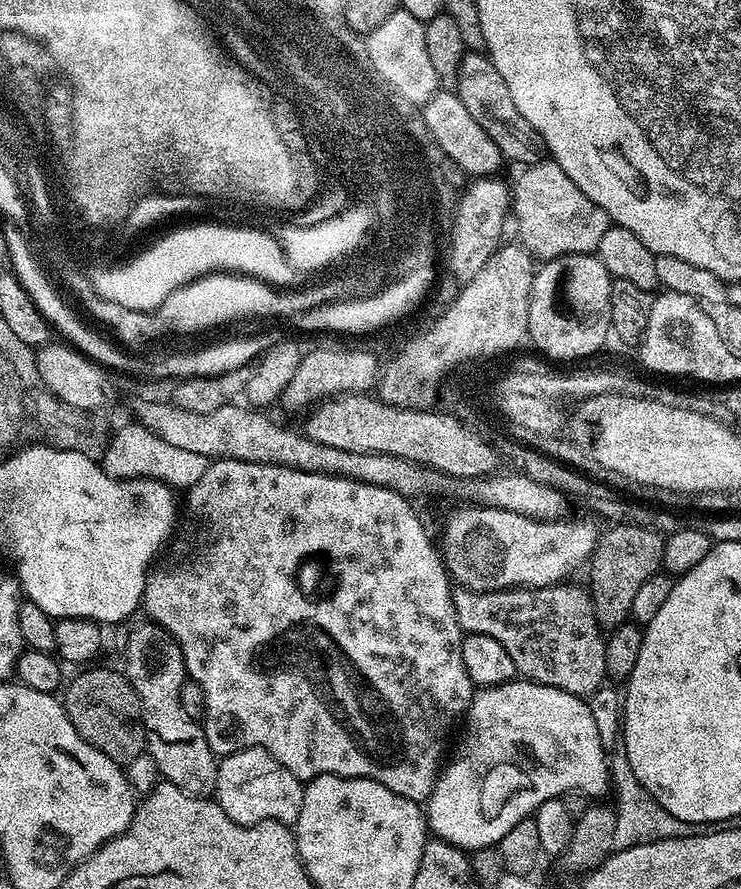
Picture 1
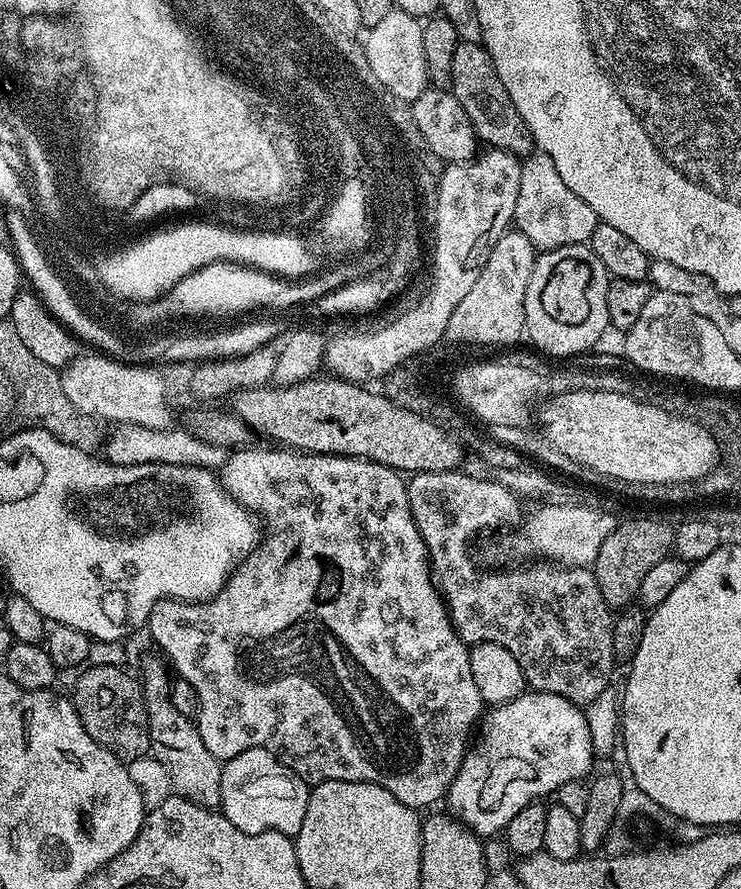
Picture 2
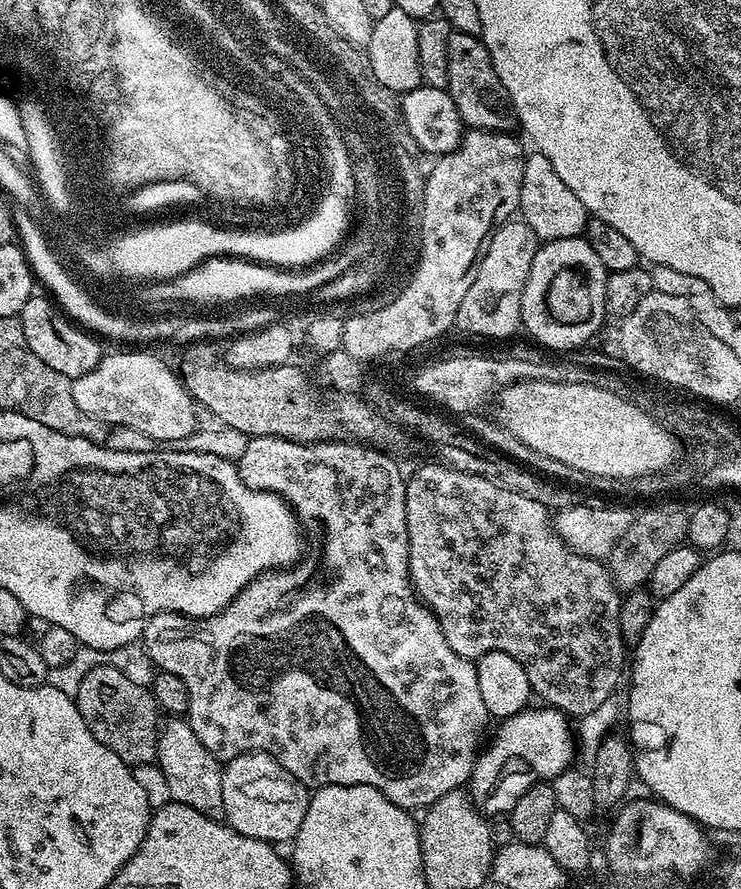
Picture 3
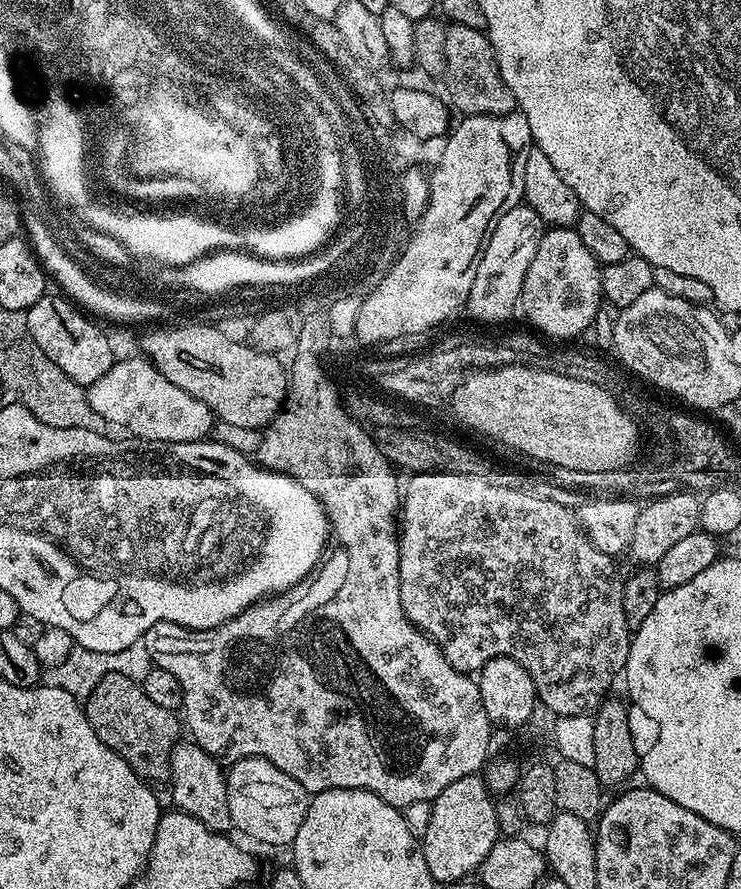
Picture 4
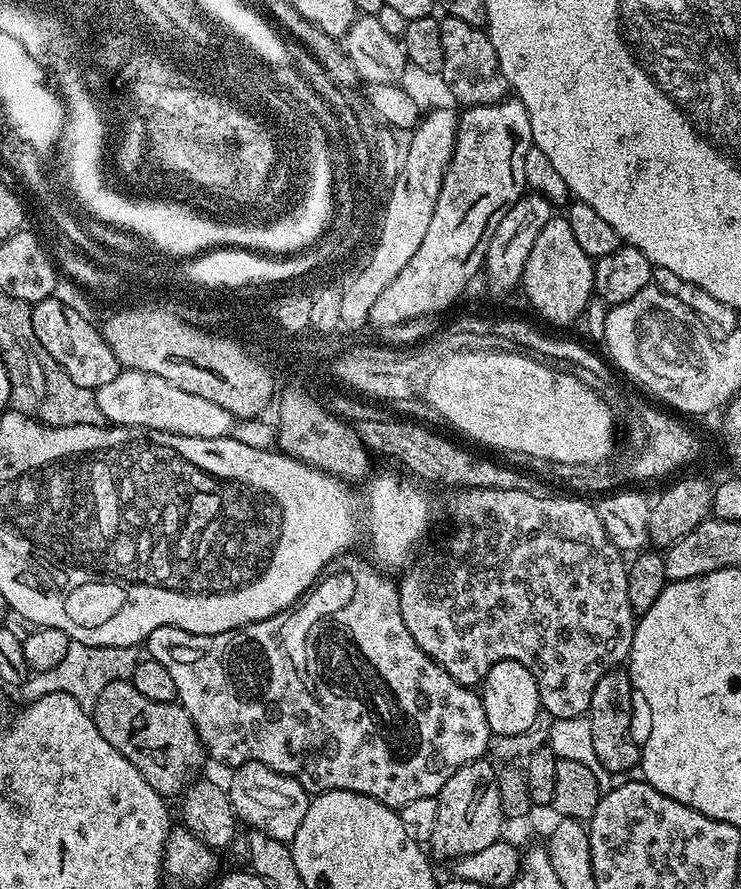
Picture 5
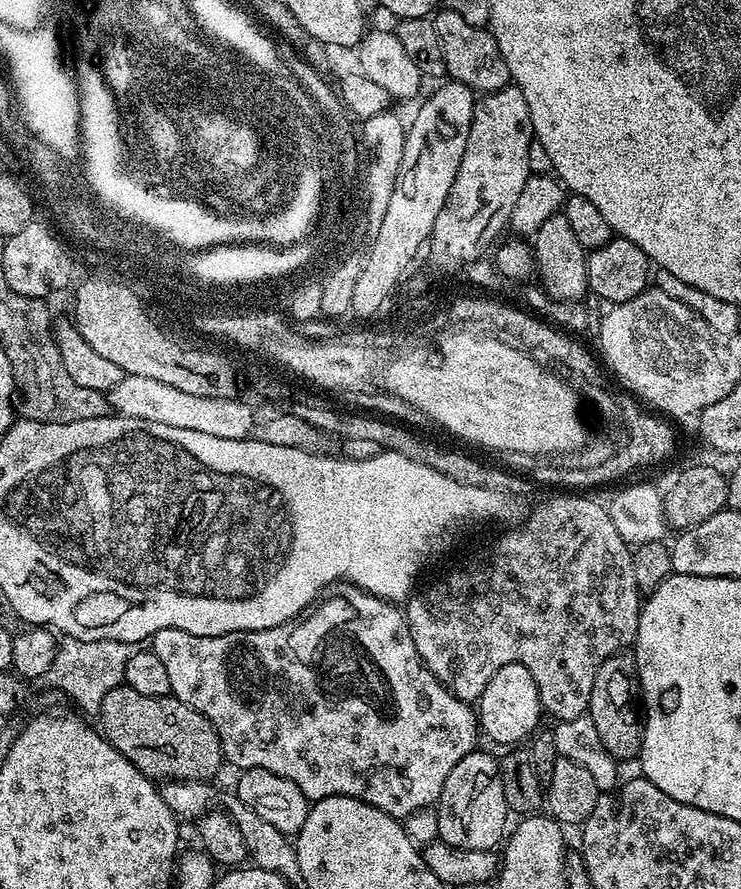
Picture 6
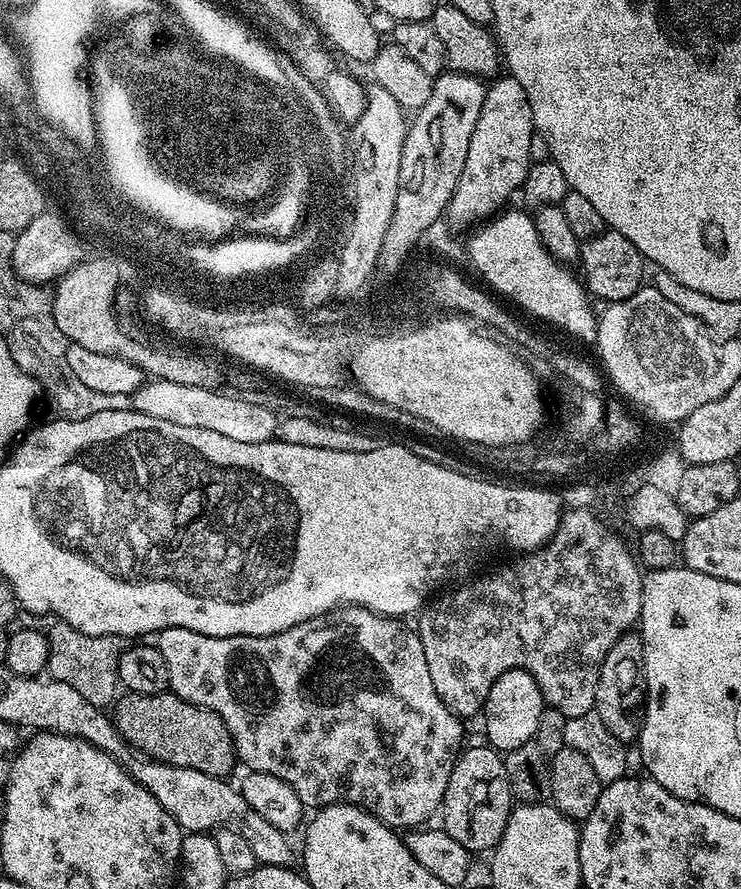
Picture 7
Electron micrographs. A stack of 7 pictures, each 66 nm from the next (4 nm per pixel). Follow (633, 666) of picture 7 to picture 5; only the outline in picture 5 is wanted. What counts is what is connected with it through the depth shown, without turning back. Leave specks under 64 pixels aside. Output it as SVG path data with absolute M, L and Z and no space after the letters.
M624 670L607 672L594 686L594 698L590 698L586 717L593 734L594 753L599 767L611 774L628 772L640 762L642 748L638 740L636 744L632 737L632 700L634 701L632 679Z

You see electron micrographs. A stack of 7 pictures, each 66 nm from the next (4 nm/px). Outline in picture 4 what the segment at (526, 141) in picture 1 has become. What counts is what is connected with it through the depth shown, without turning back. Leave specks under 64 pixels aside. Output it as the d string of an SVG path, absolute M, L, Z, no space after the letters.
M449 23L446 30L446 70L442 77L443 83L448 83L448 96L453 109L465 116L505 116L508 112L517 111L514 94L510 94L510 86L500 77L500 67L494 54L494 46L488 40L487 31L474 26L462 26L461 24Z

